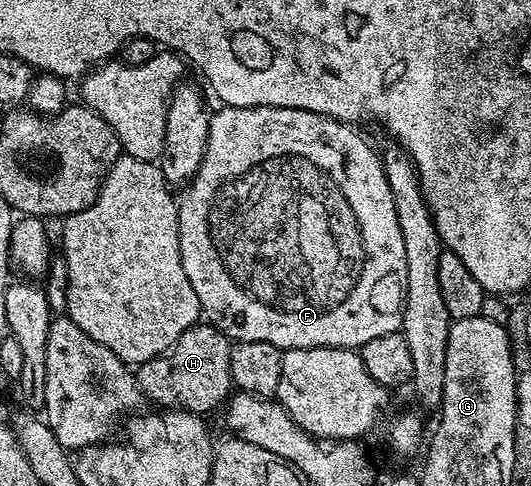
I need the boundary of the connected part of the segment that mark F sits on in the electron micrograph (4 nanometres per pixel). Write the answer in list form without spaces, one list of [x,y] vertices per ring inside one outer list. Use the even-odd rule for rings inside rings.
[[[220,107],[220,108],[217,108],[217,110],[218,110],[218,111],[217,111],[217,113],[215,113],[215,112],[213,112],[213,113],[212,113],[212,114],[211,114],[211,116],[209,116],[209,119],[208,119],[208,122],[209,122],[209,123],[210,123],[210,131],[209,131],[209,132],[208,132],[208,146],[207,146],[207,147],[206,147],[206,151],[205,151],[205,152],[204,152],[204,158],[203,158],[203,159],[202,159],[202,161],[201,161],[201,165],[200,165],[200,166],[199,166],[199,167],[198,167],[198,169],[197,169],[197,171],[196,171],[196,176],[195,176],[195,177],[193,177],[193,178],[192,178],[192,180],[190,180],[190,181],[188,181],[188,182],[187,182],[187,185],[186,185],[186,188],[185,188],[185,189],[184,189],[184,190],[186,190],[186,189],[188,189],[188,190],[186,190],[186,191],[185,191],[185,193],[184,193],[184,198],[183,198],[183,197],[182,197],[182,196],[181,196],[181,197],[180,197],[180,198],[179,198],[179,201],[178,201],[178,208],[179,208],[179,210],[180,210],[180,214],[179,214],[179,215],[178,215],[178,223],[179,223],[179,224],[180,224],[180,254],[181,254],[181,255],[182,255],[182,267],[183,267],[183,268],[184,268],[184,270],[185,270],[185,271],[186,271],[186,279],[190,279],[190,287],[194,287],[194,295],[198,295],[198,303],[199,303],[199,304],[200,304],[200,311],[201,311],[201,314],[203,314],[203,316],[204,316],[204,317],[205,317],[205,318],[206,318],[206,321],[207,321],[207,324],[210,324],[210,325],[212,325],[212,326],[214,326],[214,328],[216,328],[216,329],[221,329],[221,330],[222,330],[222,332],[224,332],[224,336],[225,336],[225,337],[227,337],[227,338],[228,338],[228,340],[229,340],[229,342],[232,342],[232,343],[235,343],[235,342],[237,342],[237,341],[245,341],[245,342],[246,342],[246,343],[274,343],[274,347],[278,347],[278,348],[279,348],[279,349],[281,349],[281,351],[283,351],[283,350],[285,350],[285,349],[309,349],[309,348],[310,348],[310,347],[334,347],[334,348],[335,348],[335,349],[354,349],[354,350],[359,350],[359,348],[360,348],[360,346],[362,346],[362,345],[365,345],[365,344],[366,344],[366,343],[370,343],[370,339],[378,339],[378,335],[390,335],[390,334],[391,334],[391,333],[395,333],[395,332],[397,332],[397,330],[399,330],[399,329],[400,329],[400,328],[401,328],[401,321],[402,321],[402,319],[403,319],[403,307],[404,307],[404,300],[405,300],[405,299],[406,299],[406,295],[407,295],[407,259],[406,259],[406,248],[405,248],[405,244],[404,244],[404,242],[403,242],[403,237],[402,237],[402,227],[400,227],[400,226],[399,226],[399,225],[398,225],[398,214],[397,214],[397,212],[396,212],[396,211],[395,211],[395,203],[394,203],[394,195],[392,195],[392,194],[391,194],[391,189],[390,189],[390,185],[389,185],[389,183],[387,183],[387,177],[386,177],[386,171],[385,171],[385,170],[384,170],[384,163],[383,163],[383,160],[382,160],[382,157],[381,157],[381,154],[380,154],[380,153],[379,153],[379,152],[377,152],[377,154],[376,154],[376,153],[375,153],[375,151],[374,151],[374,150],[372,150],[372,149],[371,149],[371,147],[370,147],[370,146],[368,146],[368,145],[367,145],[367,143],[366,143],[366,142],[364,142],[364,141],[363,141],[363,139],[362,139],[362,138],[360,138],[360,137],[359,137],[359,135],[358,135],[358,134],[356,134],[356,133],[355,133],[355,131],[354,131],[354,130],[352,130],[352,129],[355,129],[355,128],[353,128],[353,126],[352,126],[352,125],[351,125],[351,124],[348,124],[348,123],[345,123],[345,122],[343,122],[343,121],[336,121],[336,120],[334,120],[334,119],[333,119],[333,118],[332,118],[332,117],[323,117],[323,116],[322,116],[322,115],[318,115],[318,114],[317,114],[317,113],[312,113],[312,112],[310,112],[310,110],[308,110],[308,109],[287,109],[287,108],[286,108],[286,107],[238,107],[238,108],[237,108],[237,109],[229,109],[229,108],[227,108],[227,107]]]

